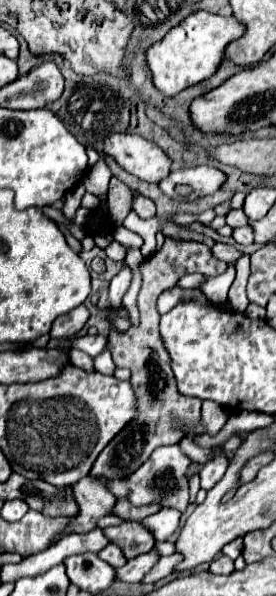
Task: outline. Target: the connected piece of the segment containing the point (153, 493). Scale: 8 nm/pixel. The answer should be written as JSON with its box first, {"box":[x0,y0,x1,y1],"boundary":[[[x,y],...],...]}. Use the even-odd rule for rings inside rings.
{"box":[105,445,191,511],"boundary":[[[167,445],[153,451],[151,459],[131,475],[131,479],[119,479],[119,483],[105,483],[109,491],[115,497],[125,497],[133,505],[149,505],[149,503],[161,503],[163,507],[175,507],[179,511],[185,511],[189,505],[189,487],[185,471],[191,465],[191,459],[181,451],[179,445]]]}

